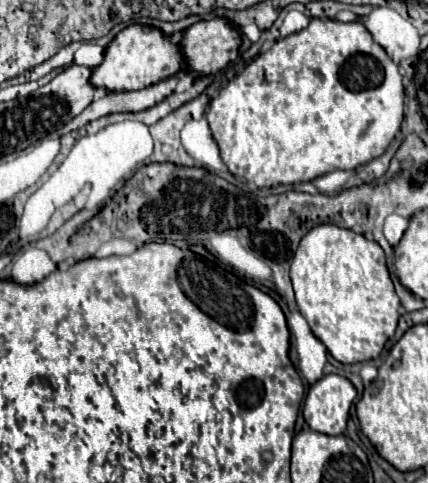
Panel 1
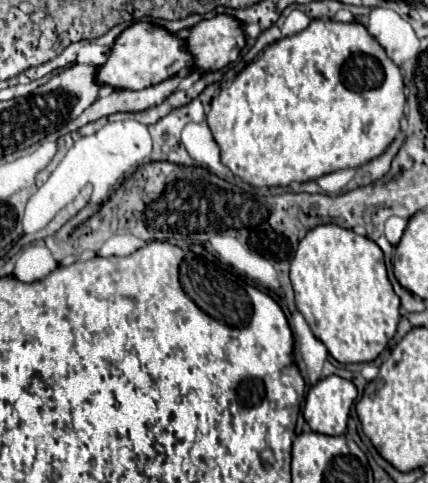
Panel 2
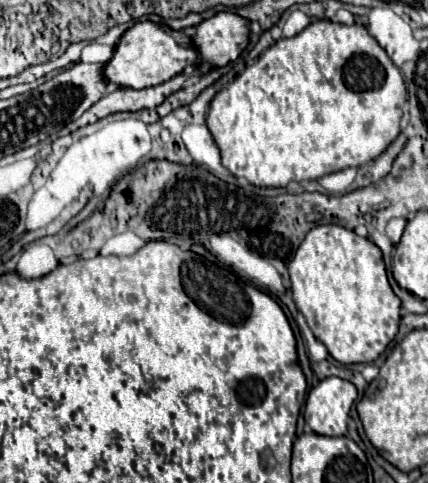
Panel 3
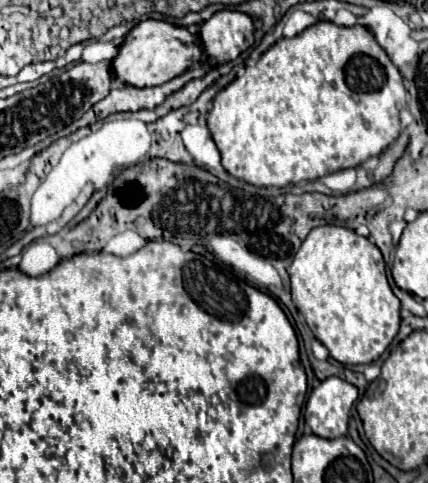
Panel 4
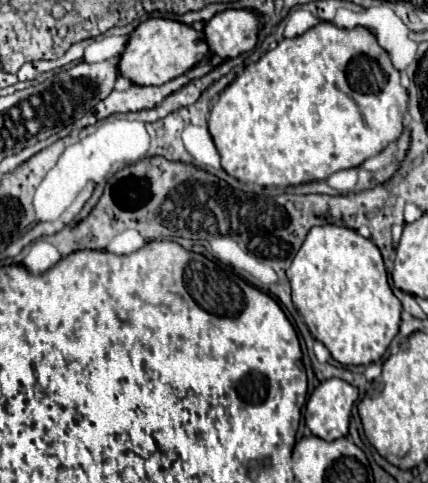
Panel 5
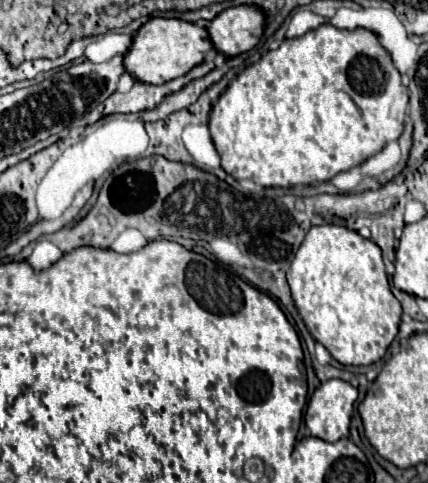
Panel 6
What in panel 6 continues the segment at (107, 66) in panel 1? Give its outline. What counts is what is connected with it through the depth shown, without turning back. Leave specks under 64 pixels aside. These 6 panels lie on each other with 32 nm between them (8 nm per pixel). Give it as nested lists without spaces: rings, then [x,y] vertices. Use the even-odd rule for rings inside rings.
[[[150,18],[132,36],[132,44],[124,54],[124,72],[142,84],[164,84],[190,72],[212,50],[206,28],[176,20],[176,18]]]

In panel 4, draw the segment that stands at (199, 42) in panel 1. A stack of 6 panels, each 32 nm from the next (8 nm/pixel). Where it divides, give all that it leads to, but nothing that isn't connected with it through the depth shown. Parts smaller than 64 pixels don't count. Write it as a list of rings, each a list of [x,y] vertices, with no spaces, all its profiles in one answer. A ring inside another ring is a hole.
[[[222,10],[200,24],[198,36],[204,56],[216,64],[226,64],[254,44],[252,18],[236,10]]]

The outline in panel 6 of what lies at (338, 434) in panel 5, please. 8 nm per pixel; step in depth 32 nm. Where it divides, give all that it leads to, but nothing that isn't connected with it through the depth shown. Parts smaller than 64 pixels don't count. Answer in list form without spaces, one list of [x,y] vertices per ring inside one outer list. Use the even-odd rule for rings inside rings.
[[[338,378],[322,382],[308,400],[304,422],[312,436],[326,442],[336,442],[348,436],[352,404],[358,398],[358,390]]]

